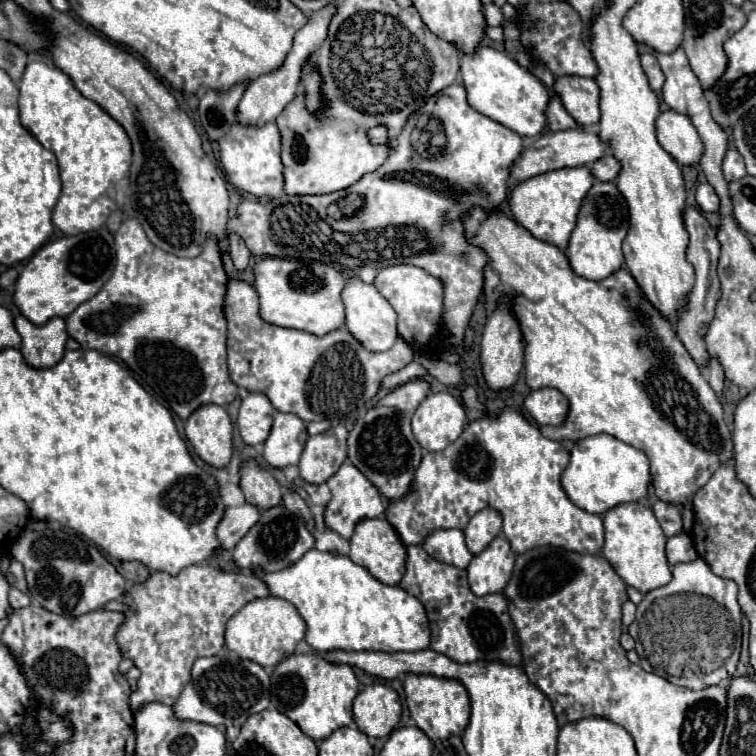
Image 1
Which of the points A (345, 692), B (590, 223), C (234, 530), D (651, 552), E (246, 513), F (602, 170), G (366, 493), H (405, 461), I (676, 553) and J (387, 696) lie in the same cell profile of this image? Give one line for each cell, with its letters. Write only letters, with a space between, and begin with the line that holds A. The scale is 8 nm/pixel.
A
B
C E
D
F
G
H
I
J

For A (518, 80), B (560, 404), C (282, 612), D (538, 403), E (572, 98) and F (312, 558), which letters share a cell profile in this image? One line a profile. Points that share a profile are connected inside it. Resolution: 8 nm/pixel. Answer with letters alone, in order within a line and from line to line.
A
B D
C
E
F

